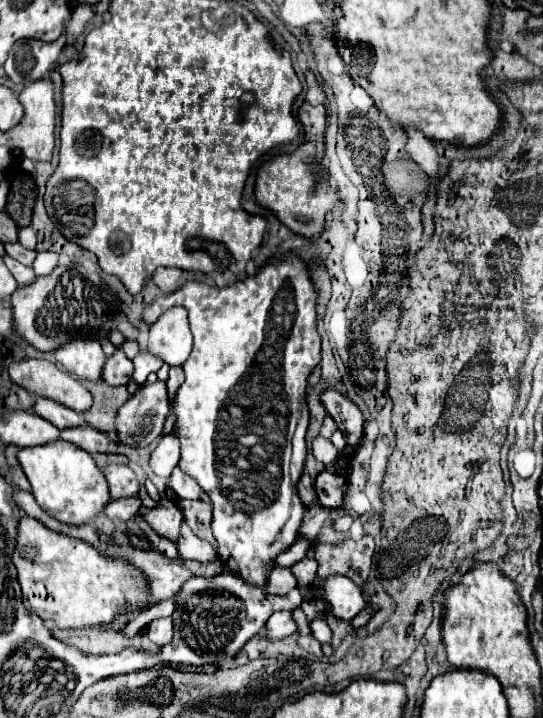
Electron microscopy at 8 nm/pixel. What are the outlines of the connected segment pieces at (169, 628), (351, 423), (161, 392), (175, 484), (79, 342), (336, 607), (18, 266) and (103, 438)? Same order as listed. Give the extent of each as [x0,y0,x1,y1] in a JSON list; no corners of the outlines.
[[147,617,173,645],[319,389,363,449],[115,381,167,449],[169,467,199,499],[53,339,105,381],[313,575,365,621],[3,255,35,285],[59,425,109,455]]

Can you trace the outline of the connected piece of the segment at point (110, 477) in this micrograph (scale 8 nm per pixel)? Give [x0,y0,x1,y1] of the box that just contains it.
[103,465,139,499]

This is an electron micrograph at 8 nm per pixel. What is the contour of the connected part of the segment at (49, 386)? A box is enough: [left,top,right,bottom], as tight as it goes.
[9,359,91,413]

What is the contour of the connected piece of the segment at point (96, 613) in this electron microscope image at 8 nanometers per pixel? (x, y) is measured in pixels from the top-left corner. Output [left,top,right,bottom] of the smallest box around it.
[13,515,149,629]

